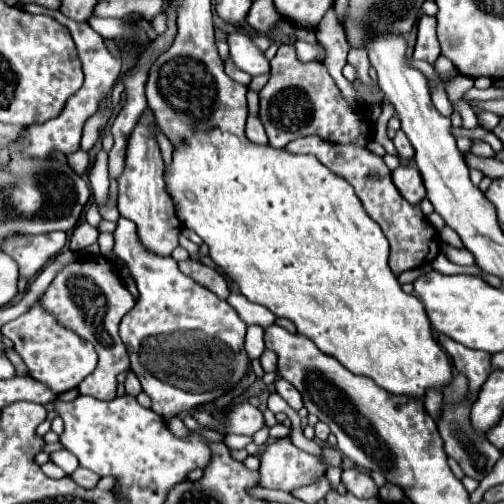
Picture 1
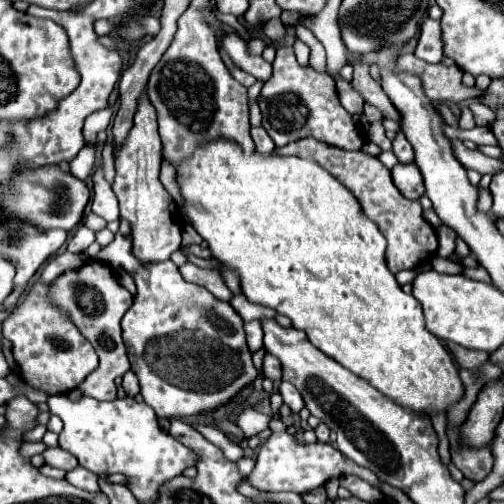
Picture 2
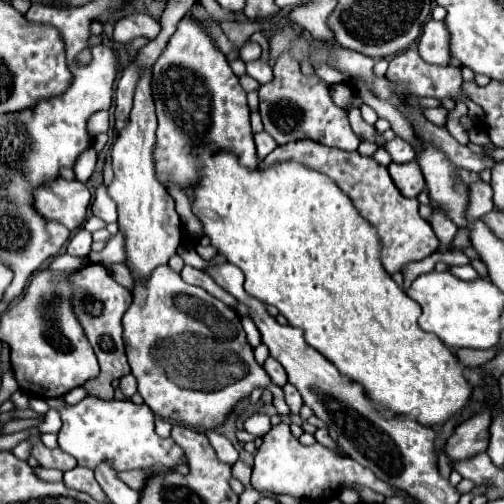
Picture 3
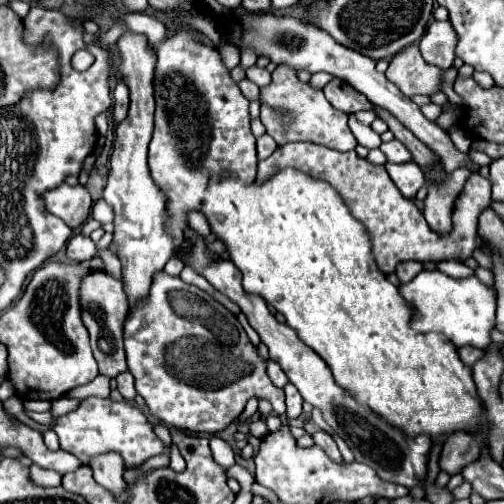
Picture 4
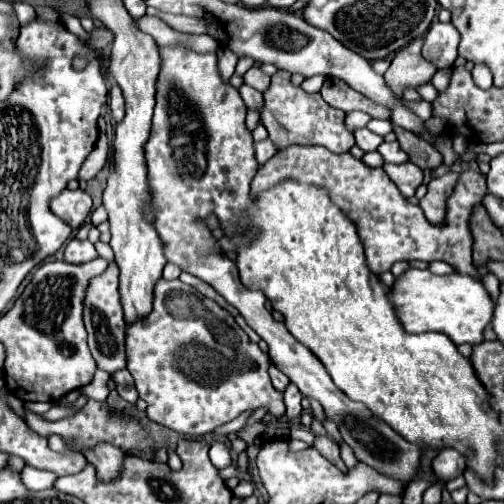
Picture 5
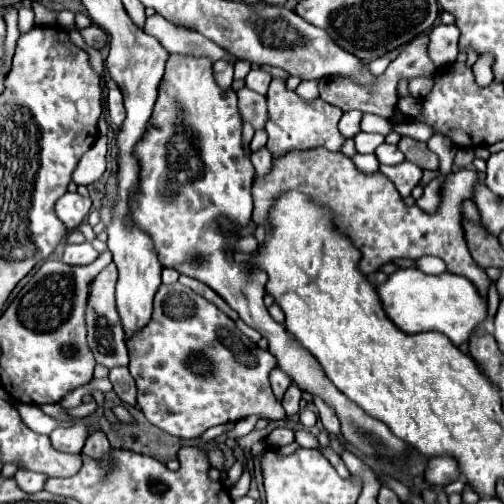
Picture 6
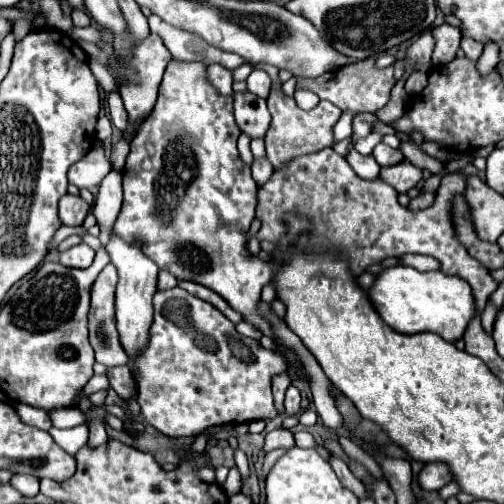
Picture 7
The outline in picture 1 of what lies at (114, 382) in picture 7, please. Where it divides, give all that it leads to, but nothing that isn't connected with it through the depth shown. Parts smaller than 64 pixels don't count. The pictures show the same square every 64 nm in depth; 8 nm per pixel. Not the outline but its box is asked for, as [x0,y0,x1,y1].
[124,372,142,396]

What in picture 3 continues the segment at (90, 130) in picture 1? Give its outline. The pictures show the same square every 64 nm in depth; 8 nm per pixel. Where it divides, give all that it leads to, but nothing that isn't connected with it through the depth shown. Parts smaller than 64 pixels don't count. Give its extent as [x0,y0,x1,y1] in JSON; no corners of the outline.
[88,110,108,136]

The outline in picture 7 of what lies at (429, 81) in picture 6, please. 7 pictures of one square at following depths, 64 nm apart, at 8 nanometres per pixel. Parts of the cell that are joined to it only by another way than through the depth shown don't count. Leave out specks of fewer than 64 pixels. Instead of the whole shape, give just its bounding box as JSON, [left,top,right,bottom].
[404,72,428,96]

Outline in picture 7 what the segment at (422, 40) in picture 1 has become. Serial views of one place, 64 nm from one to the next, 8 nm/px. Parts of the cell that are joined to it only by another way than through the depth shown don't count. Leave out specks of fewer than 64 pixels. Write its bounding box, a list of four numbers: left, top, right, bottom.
[432,24,462,66]

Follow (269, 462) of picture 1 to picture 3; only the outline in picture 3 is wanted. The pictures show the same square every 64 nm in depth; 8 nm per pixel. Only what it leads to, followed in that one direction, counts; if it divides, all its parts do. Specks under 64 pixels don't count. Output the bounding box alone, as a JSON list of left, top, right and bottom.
[250,422,396,502]

